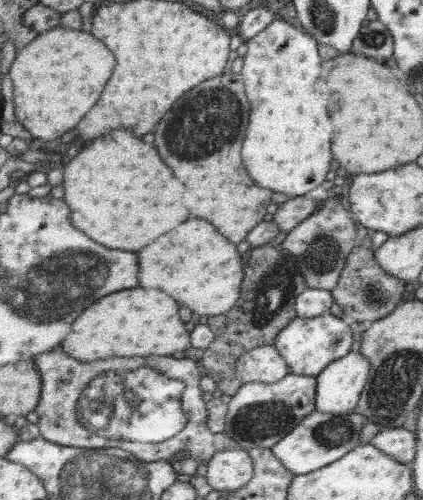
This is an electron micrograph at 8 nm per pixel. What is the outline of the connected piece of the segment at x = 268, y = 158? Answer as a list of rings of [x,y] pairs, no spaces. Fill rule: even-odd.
[[[279,17],[272,20],[262,32],[245,41],[248,51],[243,56],[241,75],[246,88],[245,93],[252,104],[252,112],[248,134],[242,148],[244,164],[250,177],[260,187],[268,188],[272,192],[282,192],[289,198],[306,195],[326,180],[332,162],[330,138],[334,126],[330,122],[328,96],[314,90],[322,72],[322,58],[318,53],[319,42],[306,31],[298,30]]]

